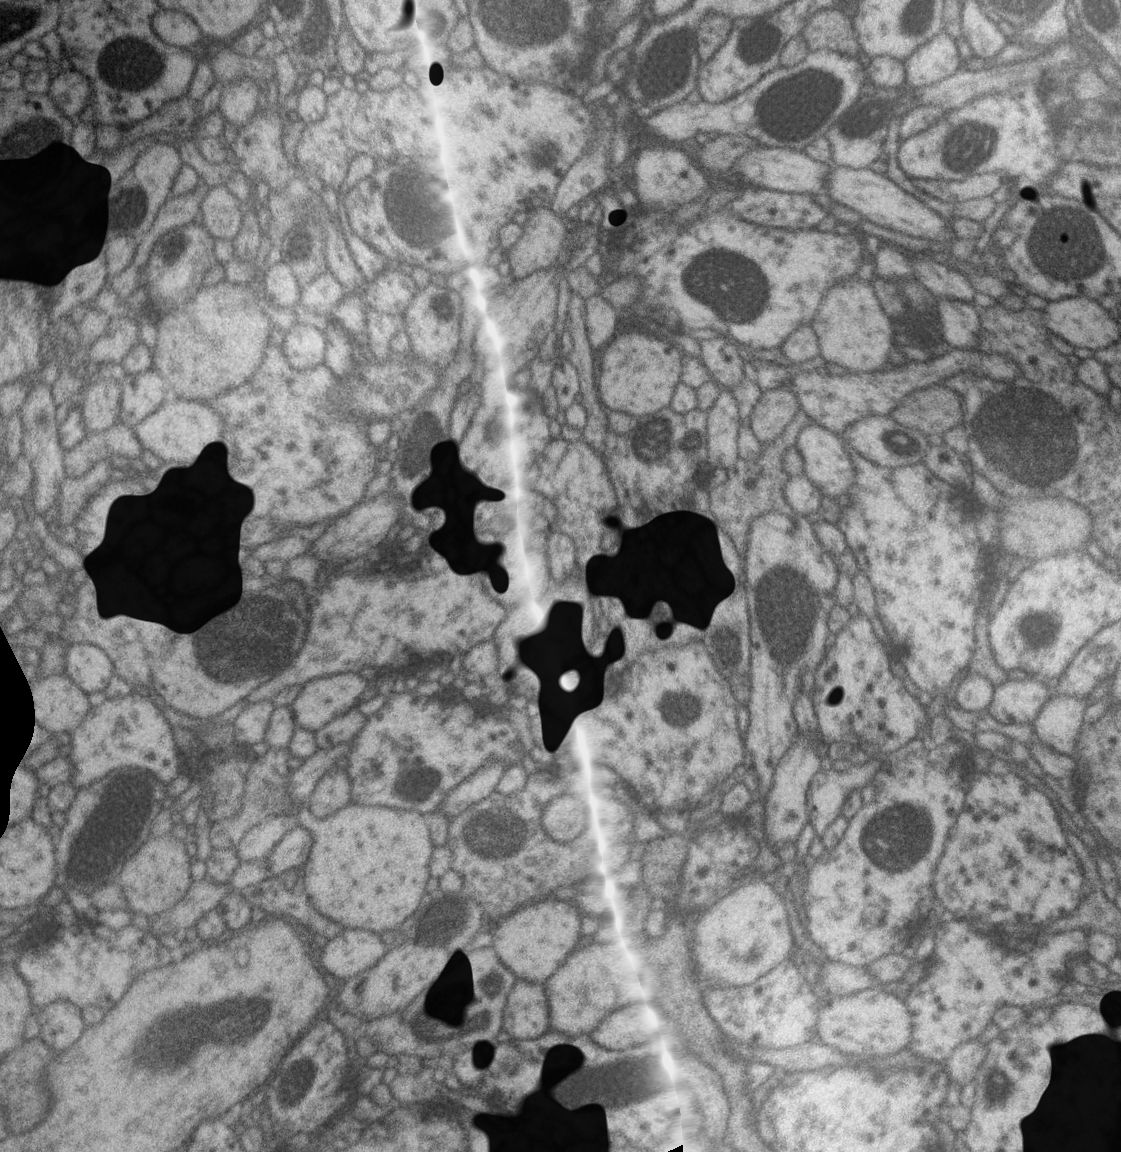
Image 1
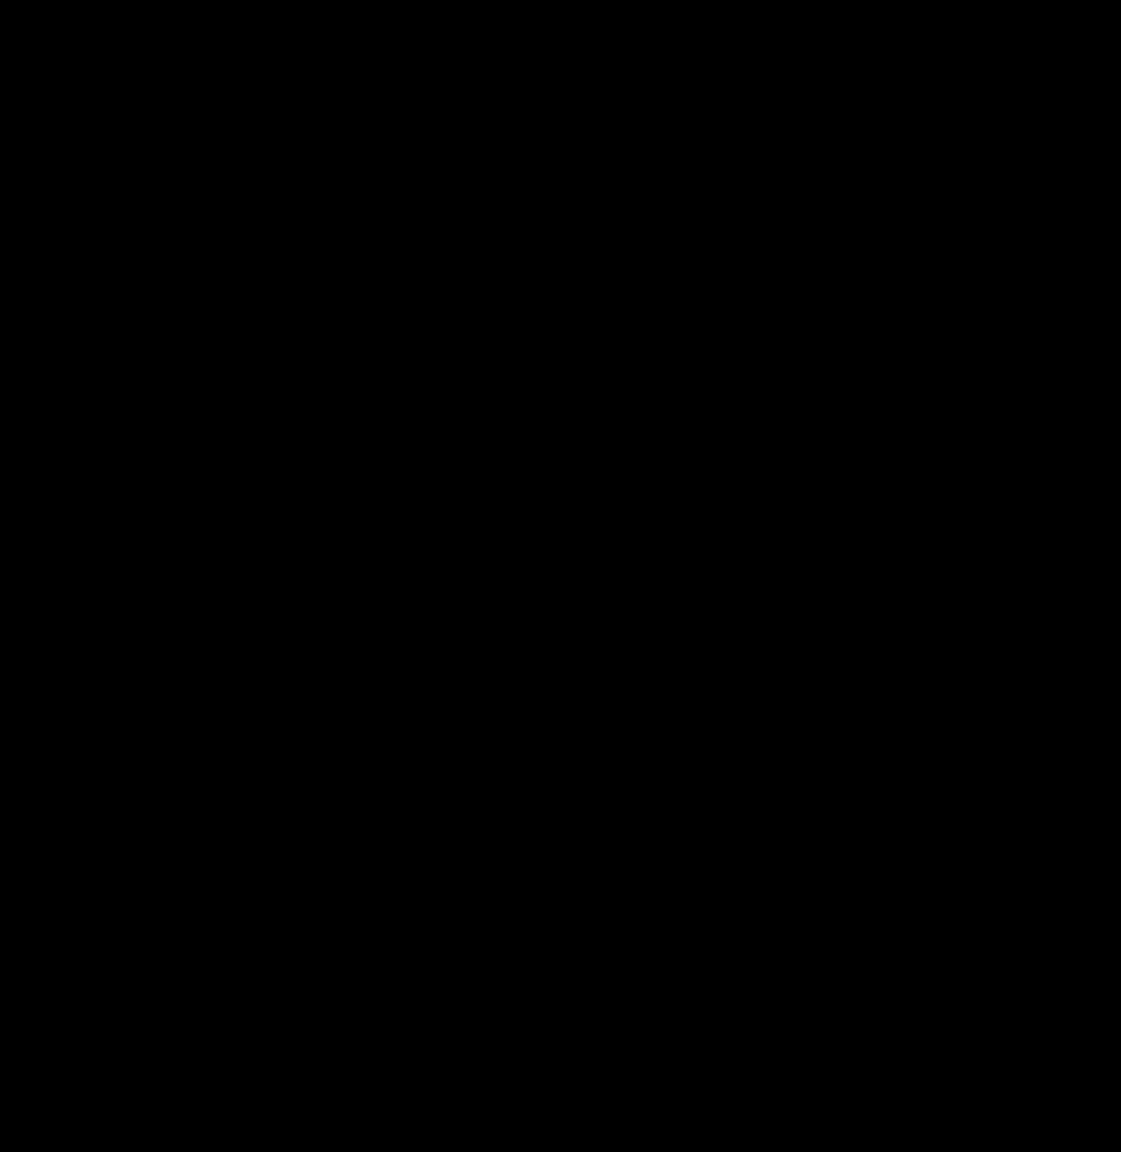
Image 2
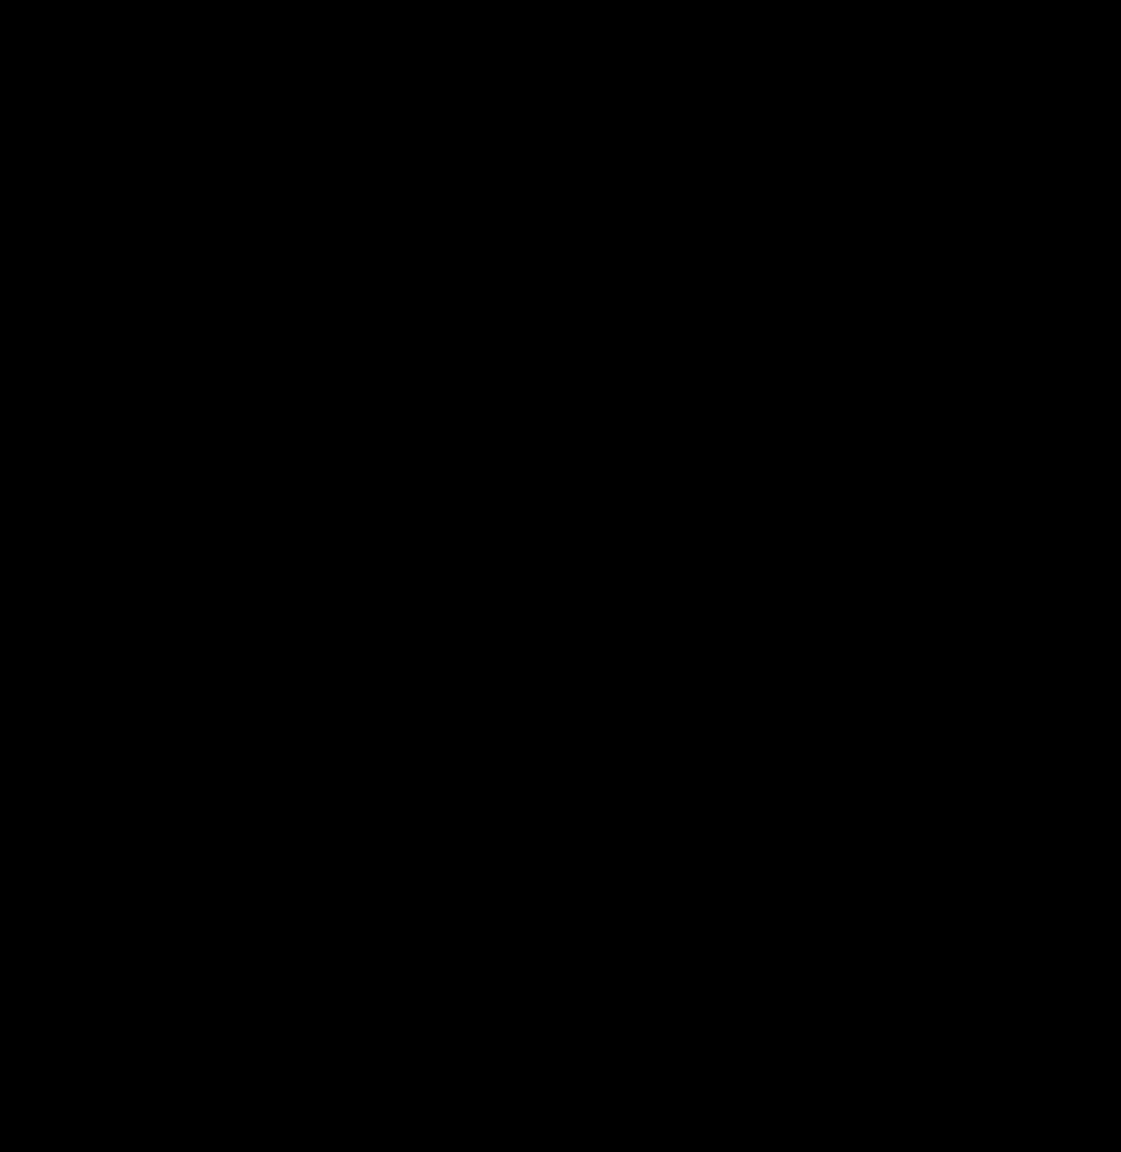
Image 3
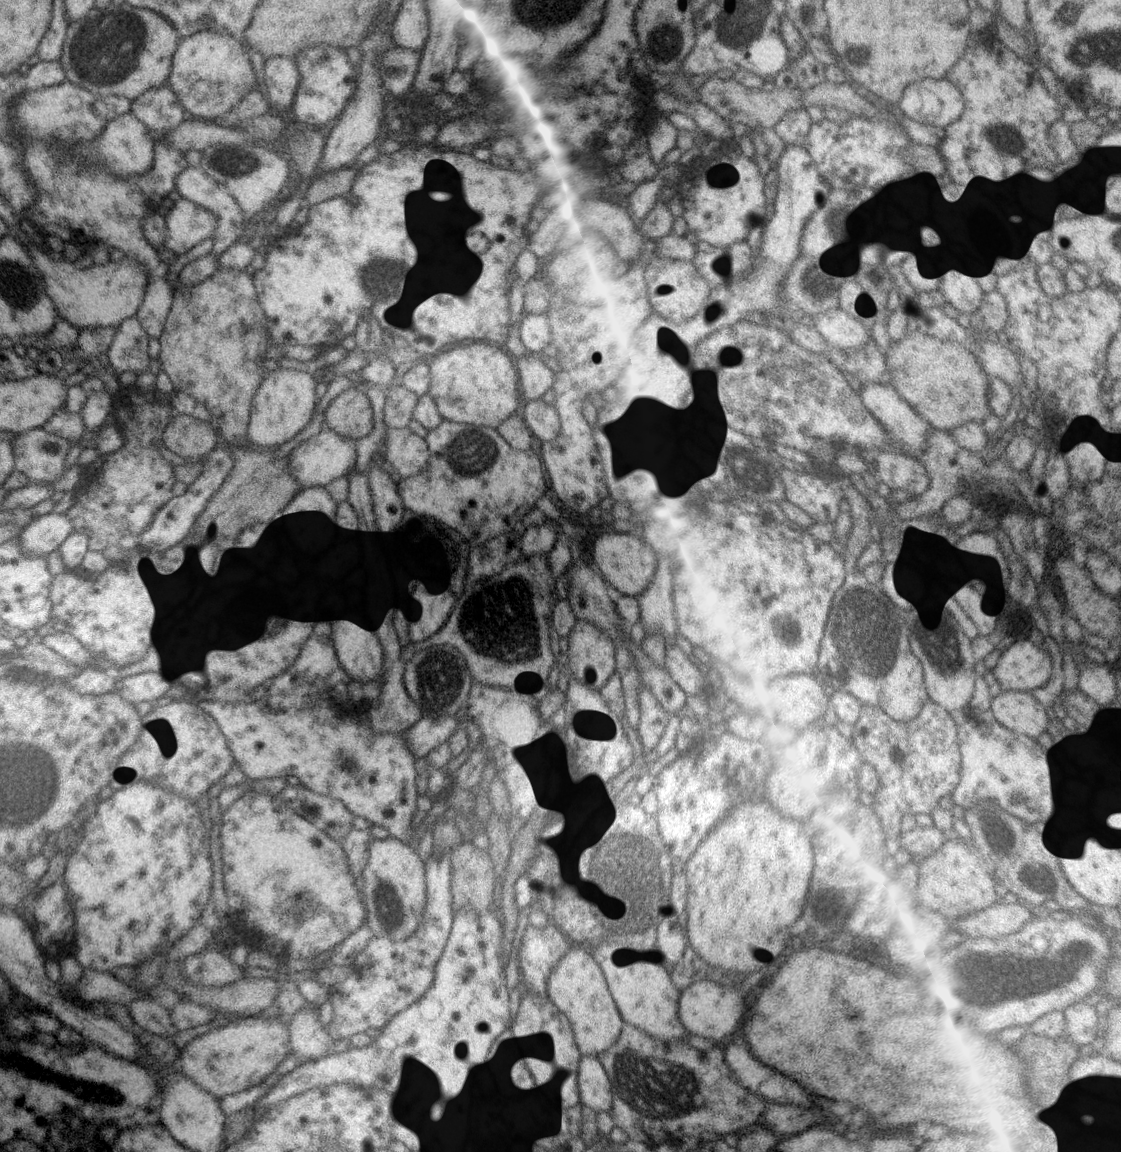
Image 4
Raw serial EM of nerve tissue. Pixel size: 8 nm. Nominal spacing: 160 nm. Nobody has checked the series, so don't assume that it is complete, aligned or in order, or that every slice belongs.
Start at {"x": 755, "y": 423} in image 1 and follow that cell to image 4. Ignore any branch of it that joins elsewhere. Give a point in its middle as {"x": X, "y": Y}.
{"x": 350, "y": 415}

